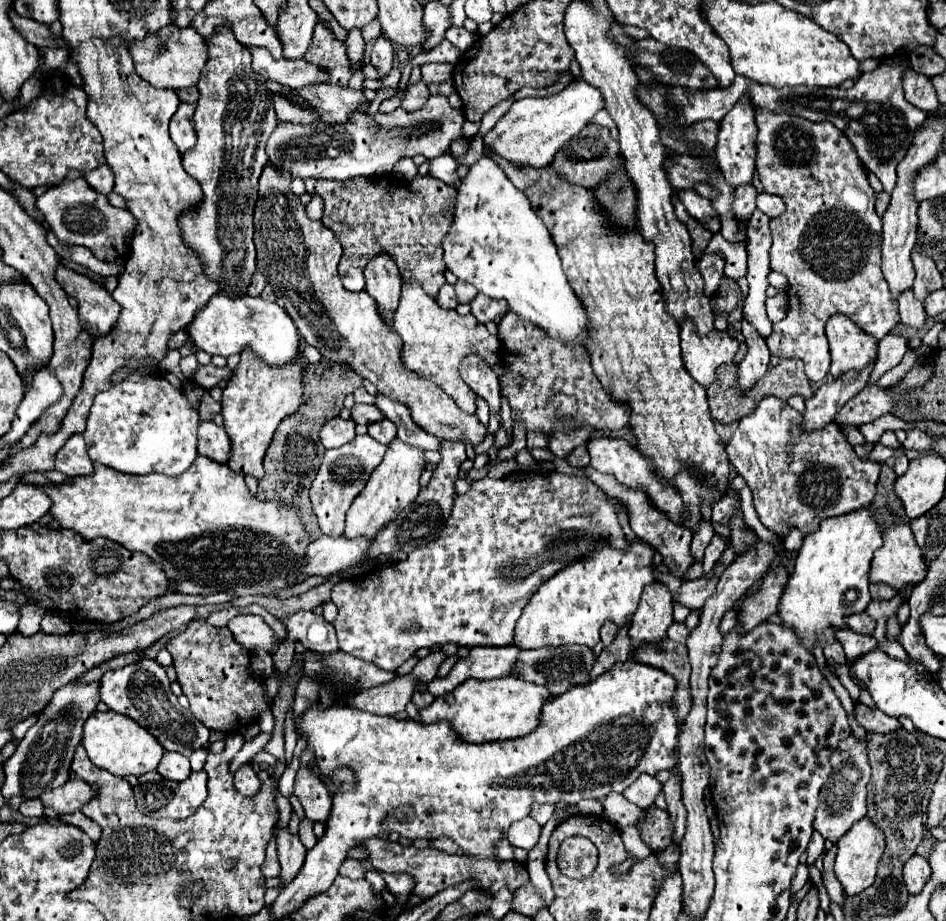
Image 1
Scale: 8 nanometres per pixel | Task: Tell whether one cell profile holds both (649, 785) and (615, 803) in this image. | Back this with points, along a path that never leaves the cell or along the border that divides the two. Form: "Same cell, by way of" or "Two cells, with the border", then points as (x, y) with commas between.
Two cells, with the border (623, 793), (623, 795), (628, 799), (628, 802), (632, 802), (632, 804), (636, 804), (636, 806), (639, 806), (640, 808), (643, 808), (646, 811)

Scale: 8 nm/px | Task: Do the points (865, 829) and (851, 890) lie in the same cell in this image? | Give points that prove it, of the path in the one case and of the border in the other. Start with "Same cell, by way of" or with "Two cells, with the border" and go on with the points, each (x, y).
Same cell, by way of (863, 860)

